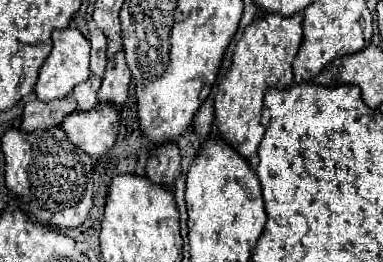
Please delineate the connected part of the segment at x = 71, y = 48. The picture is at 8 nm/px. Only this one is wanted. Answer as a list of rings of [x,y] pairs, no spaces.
[[[67,27],[61,31],[53,31],[51,39],[53,39],[53,49],[45,59],[39,71],[39,79],[35,83],[35,95],[39,101],[61,99],[67,93],[71,93],[75,85],[83,83],[89,77],[89,41],[81,35],[81,31]]]

